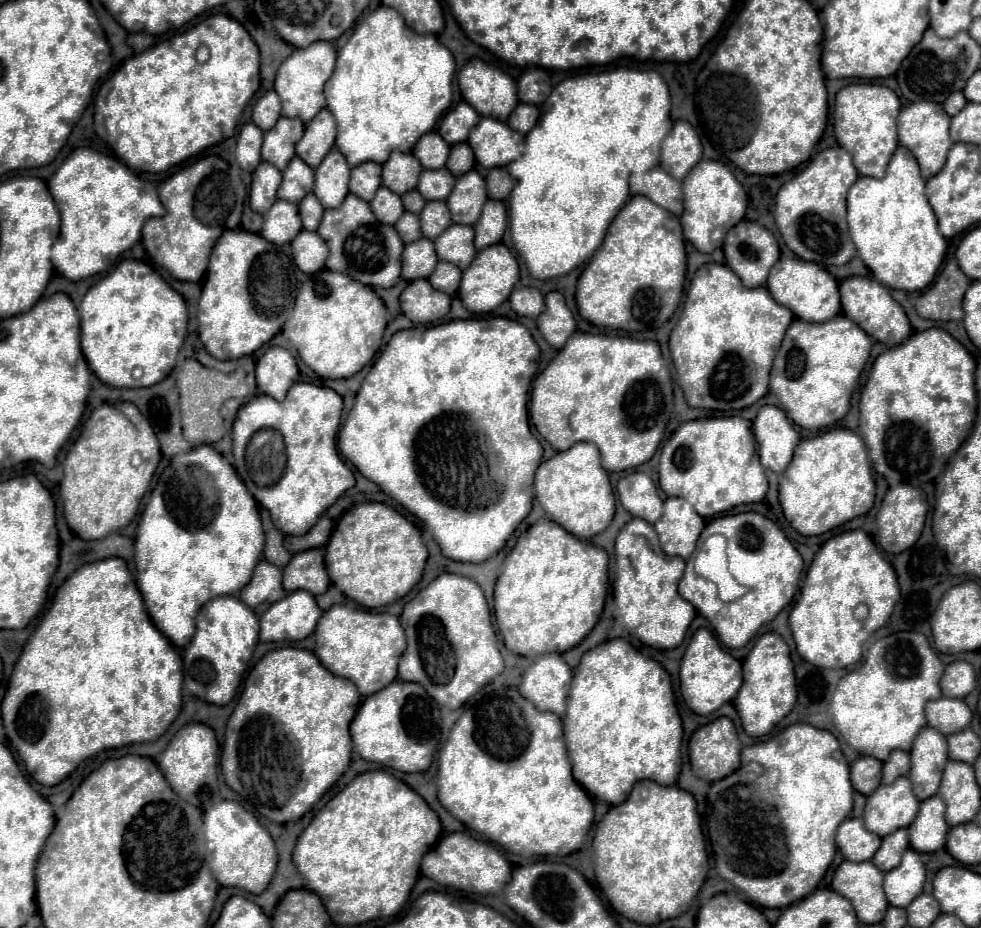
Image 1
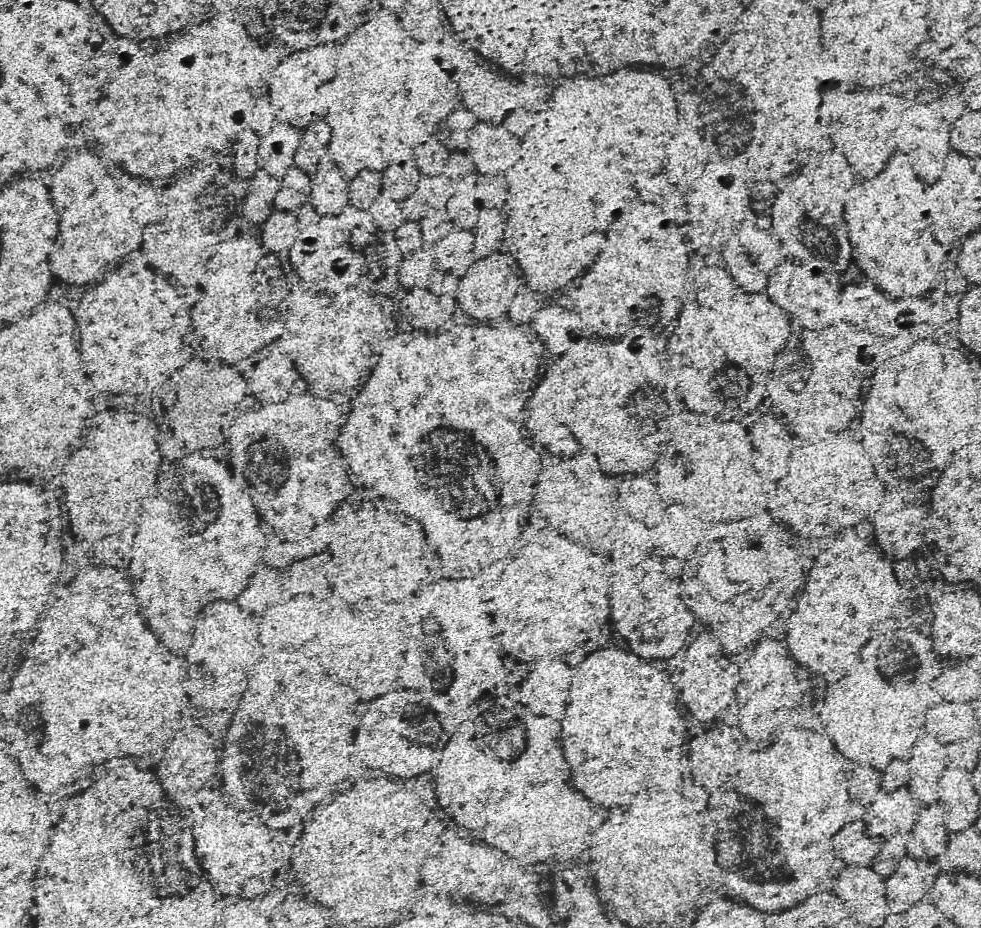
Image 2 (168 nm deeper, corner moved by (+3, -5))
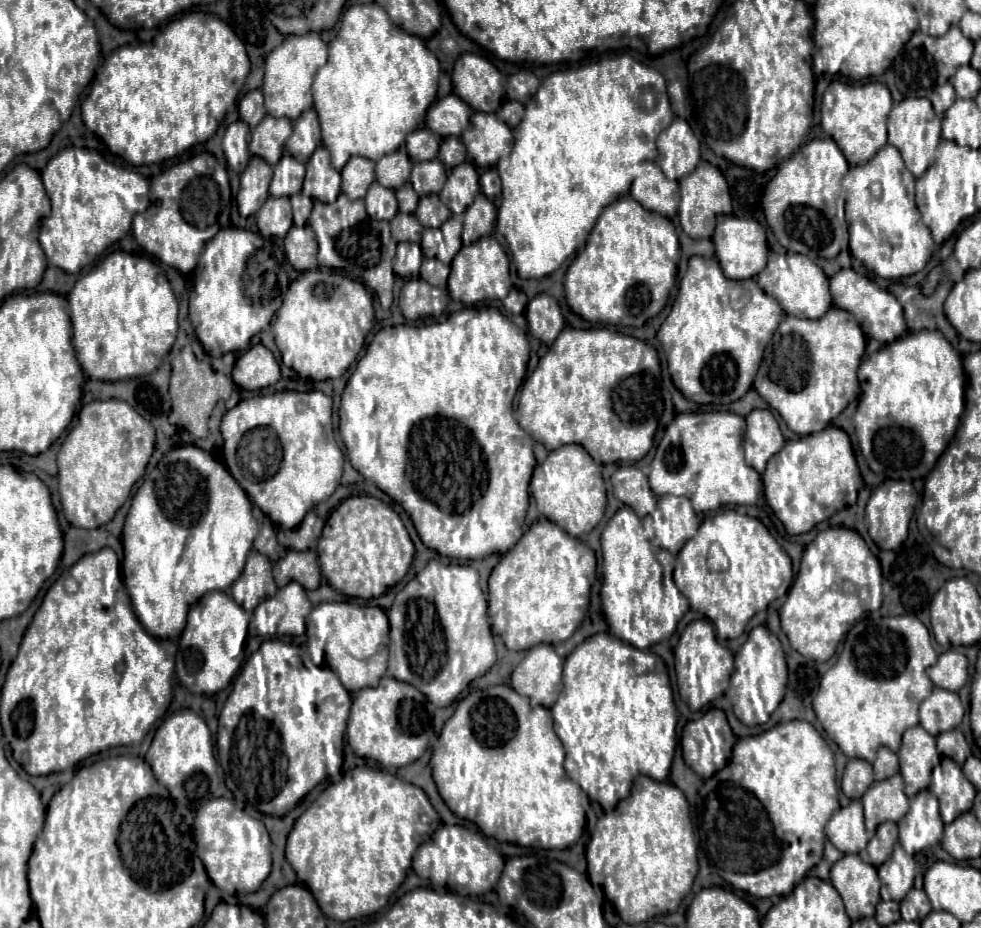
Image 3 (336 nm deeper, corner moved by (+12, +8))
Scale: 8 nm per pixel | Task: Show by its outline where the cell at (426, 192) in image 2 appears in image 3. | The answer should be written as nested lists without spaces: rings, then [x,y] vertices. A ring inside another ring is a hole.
[[[432,159],[428,163],[416,163],[410,181],[418,195],[440,193],[442,185],[446,183],[446,169],[438,159]]]

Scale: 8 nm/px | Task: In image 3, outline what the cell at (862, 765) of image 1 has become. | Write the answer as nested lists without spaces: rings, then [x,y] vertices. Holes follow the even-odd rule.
[[[850,759],[842,777],[842,791],[850,799],[860,799],[868,785],[874,781],[872,765],[864,759]]]

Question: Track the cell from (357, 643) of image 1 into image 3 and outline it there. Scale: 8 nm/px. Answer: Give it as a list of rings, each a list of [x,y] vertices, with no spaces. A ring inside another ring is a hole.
[[[354,601],[326,602],[314,607],[306,621],[307,647],[312,661],[320,666],[326,659],[336,669],[348,691],[376,687],[386,671],[389,620],[384,609],[362,606]]]

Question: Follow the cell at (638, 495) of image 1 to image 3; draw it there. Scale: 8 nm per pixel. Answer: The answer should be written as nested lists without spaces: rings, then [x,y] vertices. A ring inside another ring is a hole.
[[[622,465],[612,475],[614,497],[626,503],[636,511],[636,515],[644,517],[656,509],[656,497],[648,485],[646,475],[634,465]]]

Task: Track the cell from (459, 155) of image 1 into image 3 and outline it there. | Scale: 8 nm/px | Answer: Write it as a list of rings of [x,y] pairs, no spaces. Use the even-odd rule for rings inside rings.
[[[446,137],[446,139],[442,139],[438,159],[444,163],[446,169],[452,169],[452,167],[464,163],[466,161],[466,151],[464,151],[464,145],[462,145],[460,137]]]

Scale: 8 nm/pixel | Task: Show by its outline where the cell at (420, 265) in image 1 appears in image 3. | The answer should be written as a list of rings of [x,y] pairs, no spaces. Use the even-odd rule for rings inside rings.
[[[398,243],[394,271],[400,277],[418,277],[422,263],[422,249],[418,243]]]

